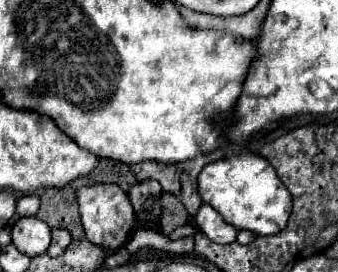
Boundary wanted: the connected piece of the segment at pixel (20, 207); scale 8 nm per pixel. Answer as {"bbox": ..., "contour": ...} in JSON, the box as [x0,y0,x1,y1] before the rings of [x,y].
{"bbox":[17,193,39,217],"contour":[[[31,193],[31,195],[23,195],[17,201],[17,215],[19,217],[27,217],[27,215],[35,215],[39,209],[39,195]]]}

